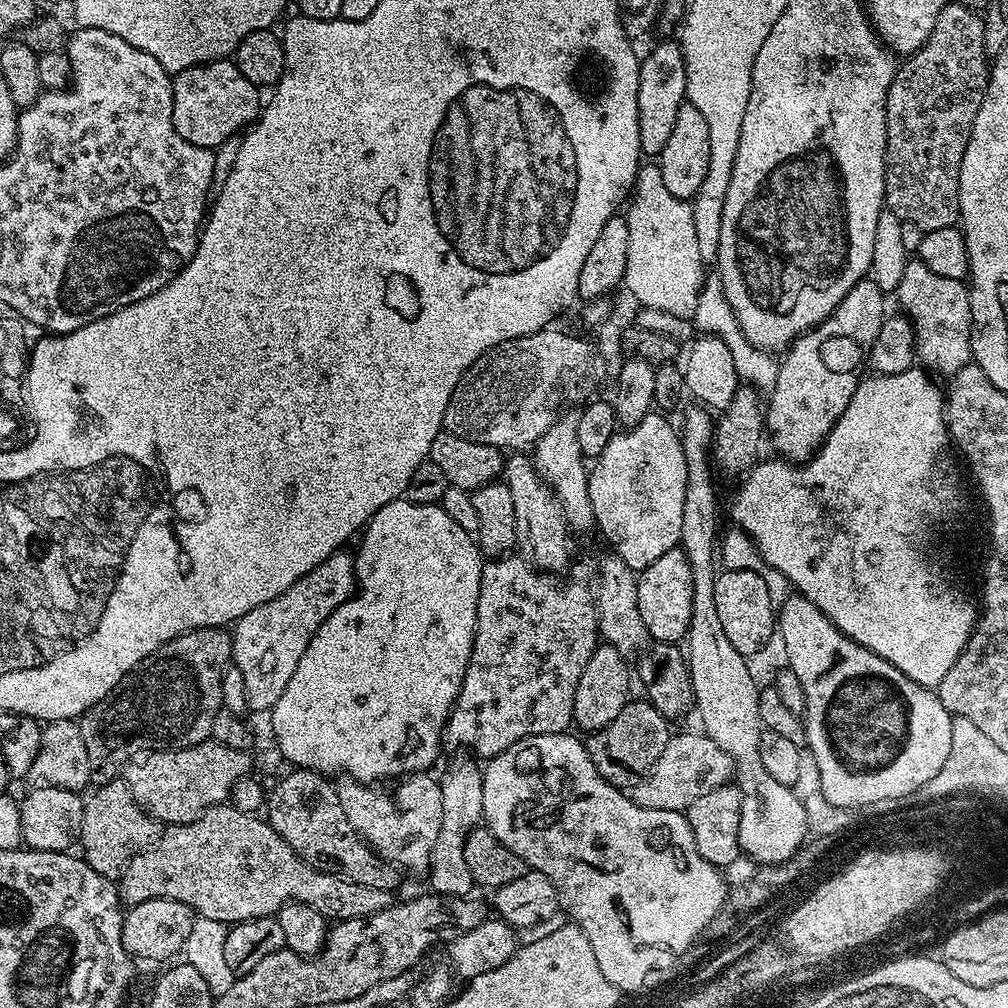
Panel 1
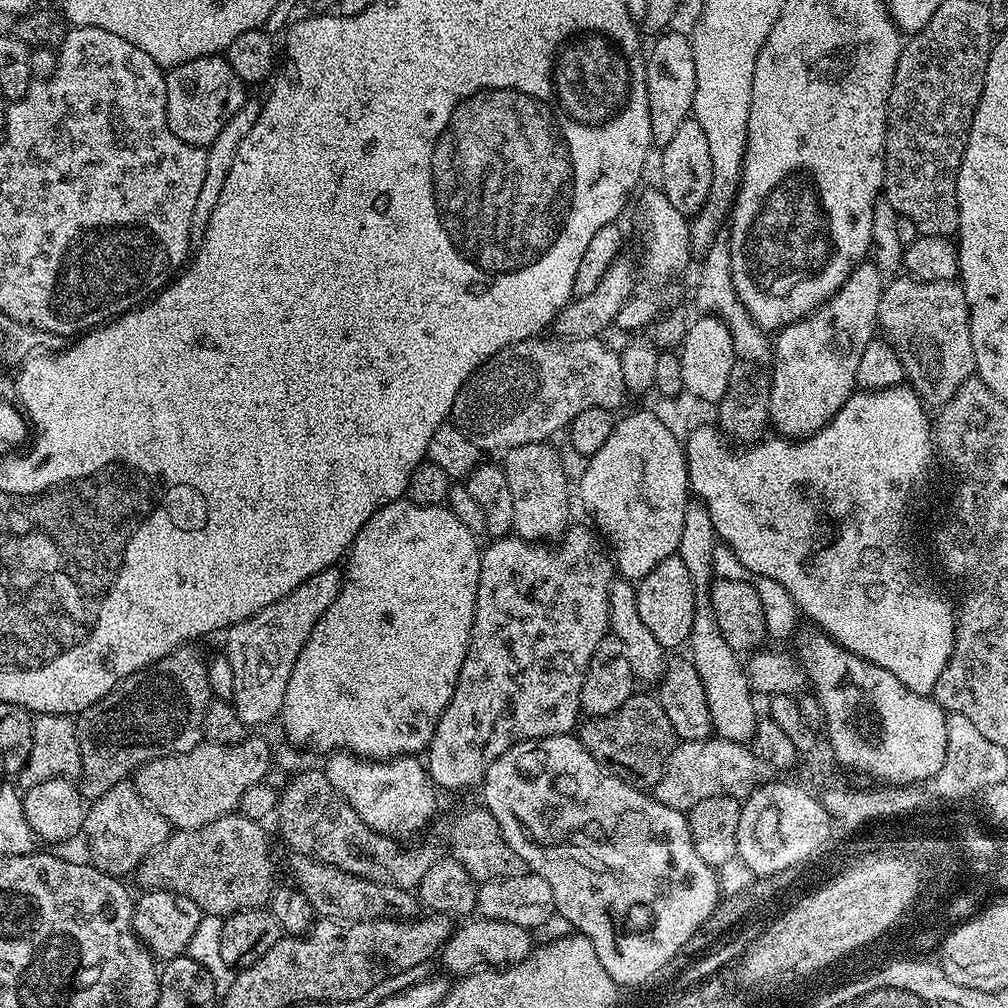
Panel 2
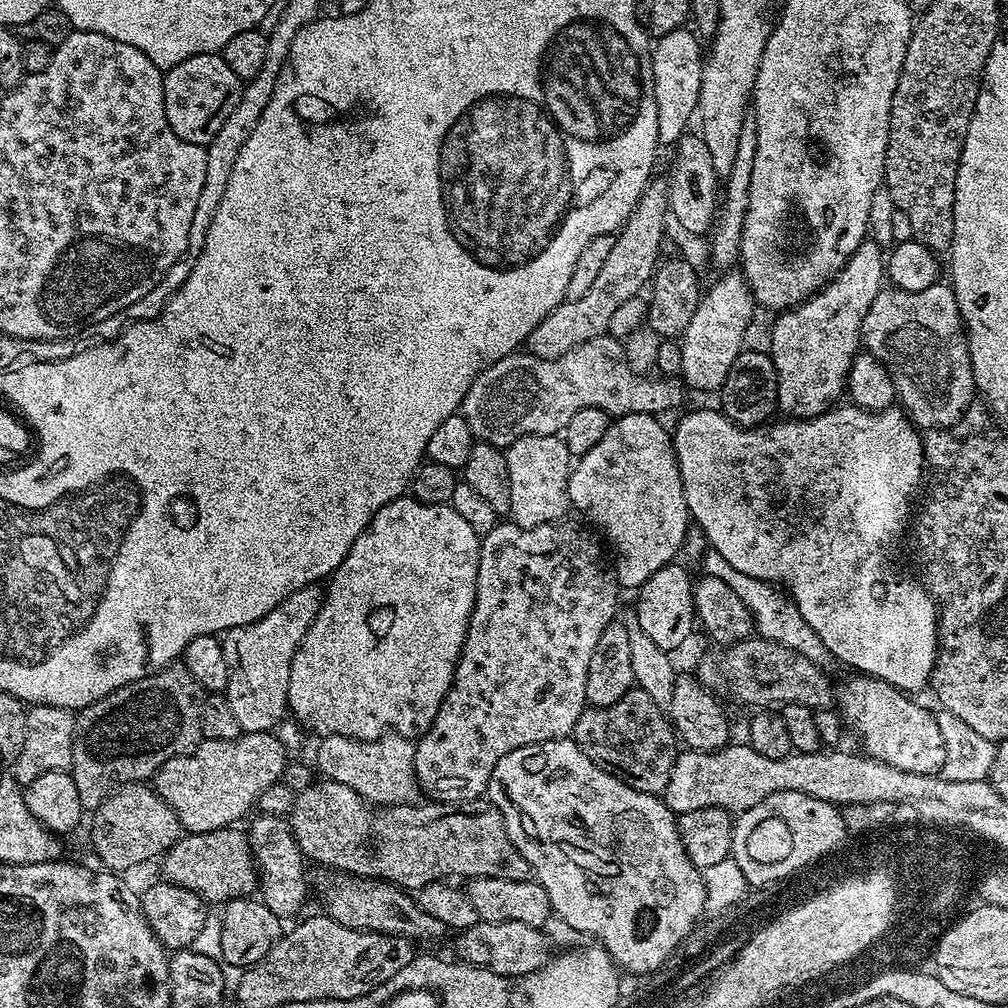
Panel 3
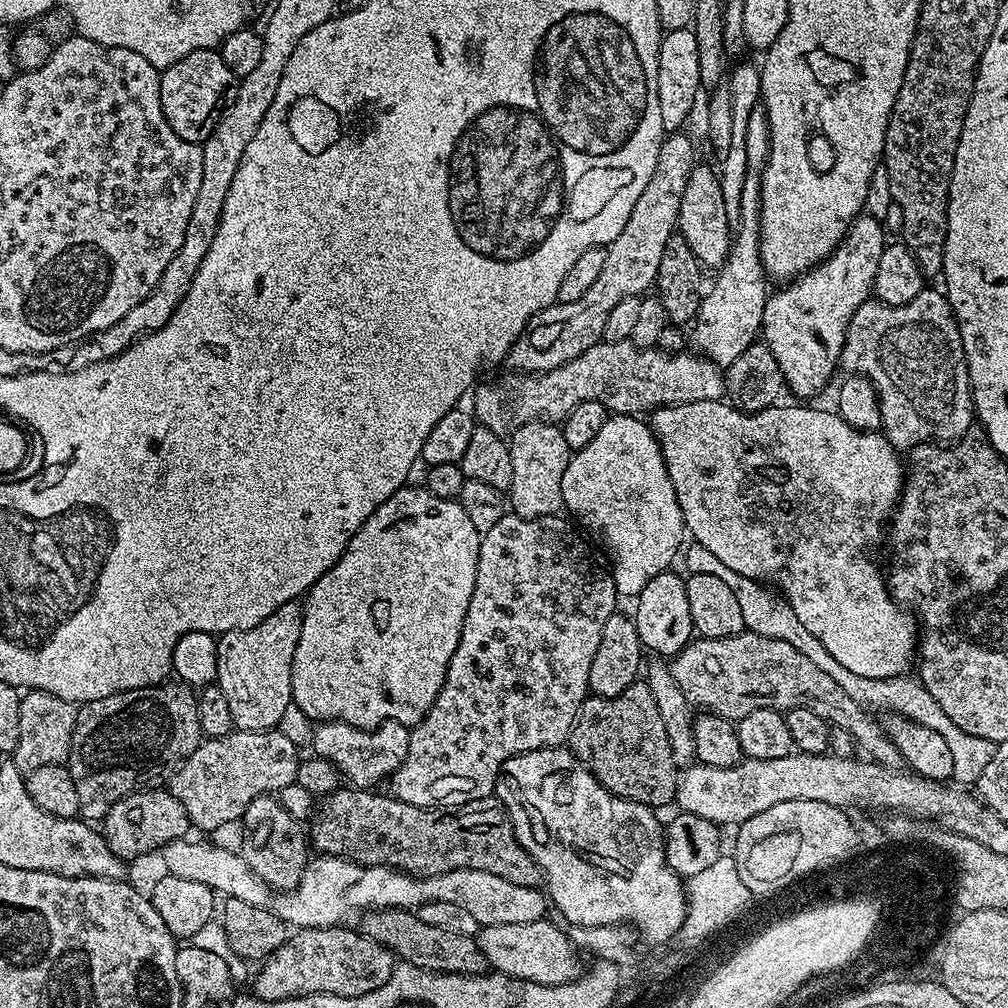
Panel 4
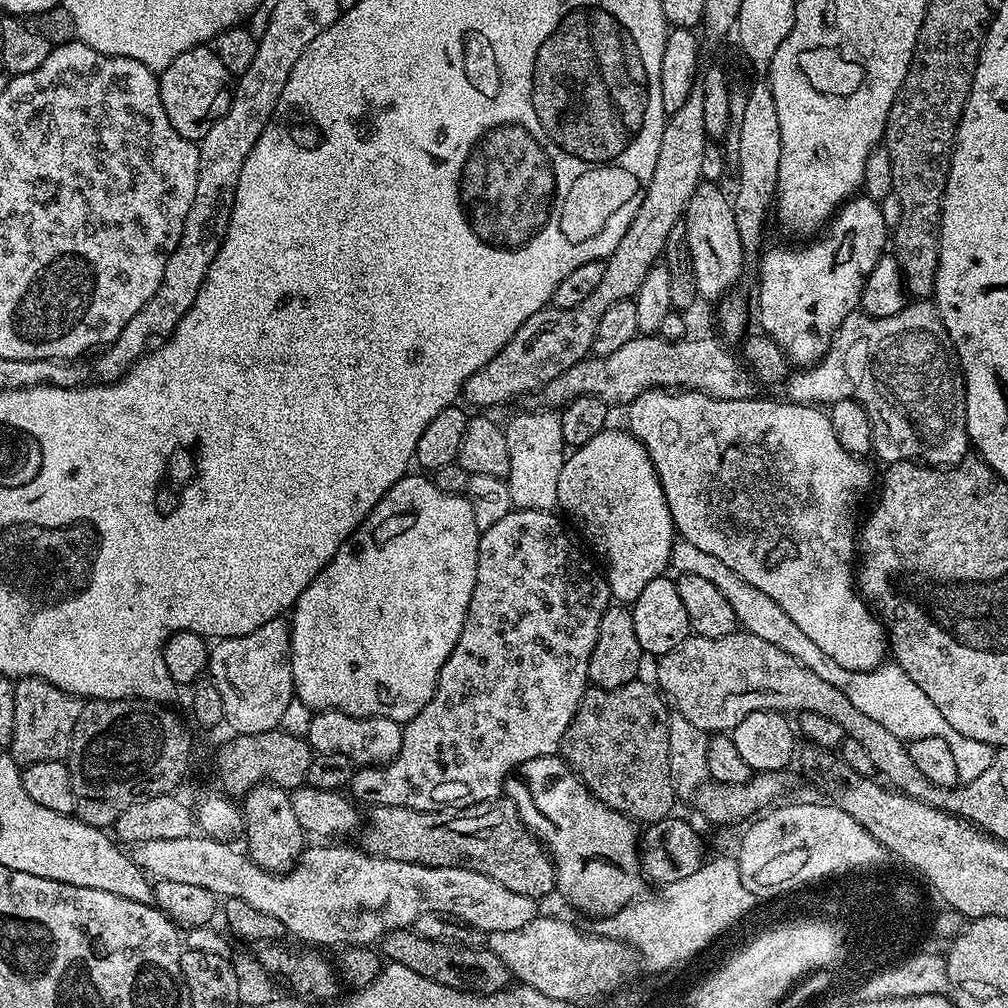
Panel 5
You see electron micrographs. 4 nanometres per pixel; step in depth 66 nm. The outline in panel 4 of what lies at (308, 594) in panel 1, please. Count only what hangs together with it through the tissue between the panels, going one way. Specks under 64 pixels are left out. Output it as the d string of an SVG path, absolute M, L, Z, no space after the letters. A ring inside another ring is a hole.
M299 603L283 604L270 614L258 626L250 626L250 630L234 630L225 632L216 641L218 650L218 674L216 684L226 694L226 703L230 706L232 723L241 732L267 732L279 725L286 706L292 702L292 663L294 650L298 646L298 634L302 630L304 610Z

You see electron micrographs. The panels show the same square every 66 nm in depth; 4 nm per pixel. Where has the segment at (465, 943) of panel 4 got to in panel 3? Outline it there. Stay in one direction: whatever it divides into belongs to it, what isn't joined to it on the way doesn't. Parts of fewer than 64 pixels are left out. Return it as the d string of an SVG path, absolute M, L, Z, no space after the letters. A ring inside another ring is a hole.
M333 875L324 892L327 915L347 928L362 928L366 932L385 932L391 936L404 936L413 942L419 940L440 940L446 929L438 918L430 918L405 889L387 882L377 882L358 876Z

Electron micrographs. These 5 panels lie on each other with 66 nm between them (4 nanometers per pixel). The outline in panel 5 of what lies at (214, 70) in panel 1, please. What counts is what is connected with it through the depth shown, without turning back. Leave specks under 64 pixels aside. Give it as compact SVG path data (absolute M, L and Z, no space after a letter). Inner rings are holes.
M208 46L191 48L178 54L178 58L174 58L174 62L170 62L170 66L166 66L163 72L159 73L158 79L162 106L166 110L166 118L170 118L170 126L174 126L174 130L178 130L182 138L193 142L199 142L206 134L210 134L210 126L214 126L214 122L218 122L218 118L226 114L232 101L234 77L226 70L226 66L222 66L216 51Z

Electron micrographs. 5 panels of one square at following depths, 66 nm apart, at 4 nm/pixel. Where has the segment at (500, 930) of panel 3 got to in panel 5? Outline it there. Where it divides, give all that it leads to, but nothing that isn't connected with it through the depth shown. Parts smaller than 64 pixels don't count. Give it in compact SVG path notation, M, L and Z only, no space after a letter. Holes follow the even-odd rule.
M537 915L536 919L526 922L522 930L487 933L486 946L502 958L509 973L515 979L517 976L523 987L538 990L546 994L546 998L558 998L576 1006L579 1000L615 993L628 972L630 954L623 943L597 934L583 936L576 927L575 923Z

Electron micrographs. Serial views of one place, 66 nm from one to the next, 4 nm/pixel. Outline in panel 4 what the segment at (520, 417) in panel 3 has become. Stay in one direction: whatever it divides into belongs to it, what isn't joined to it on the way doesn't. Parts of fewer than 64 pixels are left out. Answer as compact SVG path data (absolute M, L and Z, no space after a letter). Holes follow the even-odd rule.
M631 339L601 342L594 346L590 346L590 350L586 350L586 354L582 354L578 358L574 358L570 362L566 362L562 366L558 366L549 372L517 372L512 370L507 373L509 376L500 376L497 380L490 381L489 384L481 383L479 387L475 389L474 395L471 397L471 400L473 400L470 408L474 413L474 419L479 427L488 428L494 434L507 437L509 434L517 432L522 426L526 426L530 422L538 422L540 420L547 424L560 424L568 417L570 410L574 410L574 406L578 406L578 402L602 402L602 406L606 406L609 413L612 414L648 414L658 408L676 408L679 404L693 404L694 402L702 402L703 400L724 400L726 396L725 373L709 359L705 359L704 356L700 354L693 354L694 356L691 356L690 352L691 351L688 350L673 353L662 352L655 346L650 348L639 348L637 344L632 343Z

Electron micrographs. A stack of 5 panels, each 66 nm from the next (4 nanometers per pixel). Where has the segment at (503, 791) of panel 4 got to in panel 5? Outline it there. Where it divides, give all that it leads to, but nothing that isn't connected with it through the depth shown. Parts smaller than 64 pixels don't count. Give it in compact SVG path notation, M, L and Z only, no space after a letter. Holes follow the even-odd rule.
M563 756L530 758L504 781L503 795L511 800L524 827L544 846L556 867L556 888L577 913L589 912L592 918L614 914L619 908L645 895L646 876L642 871L642 832L631 816L608 808L564 760Z

